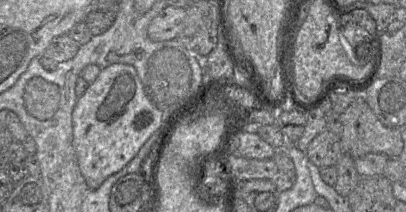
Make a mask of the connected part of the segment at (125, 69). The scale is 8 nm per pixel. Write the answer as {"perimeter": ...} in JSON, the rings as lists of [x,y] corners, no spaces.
{"perimeter":[[[116,63],[102,68],[98,77],[77,99],[73,113],[73,145],[80,171],[92,189],[97,189],[112,174],[120,171],[138,153],[142,145],[161,124],[162,111],[148,98],[136,69],[129,64]]]}

